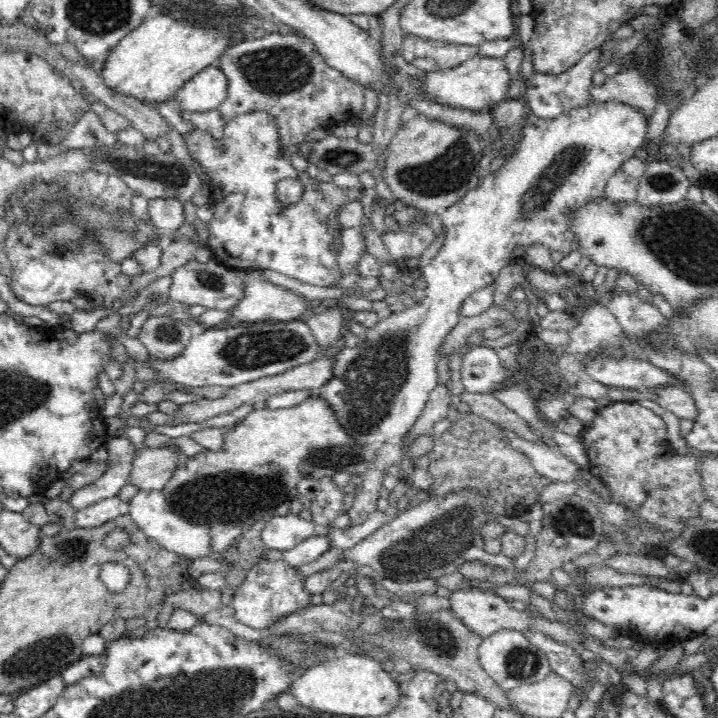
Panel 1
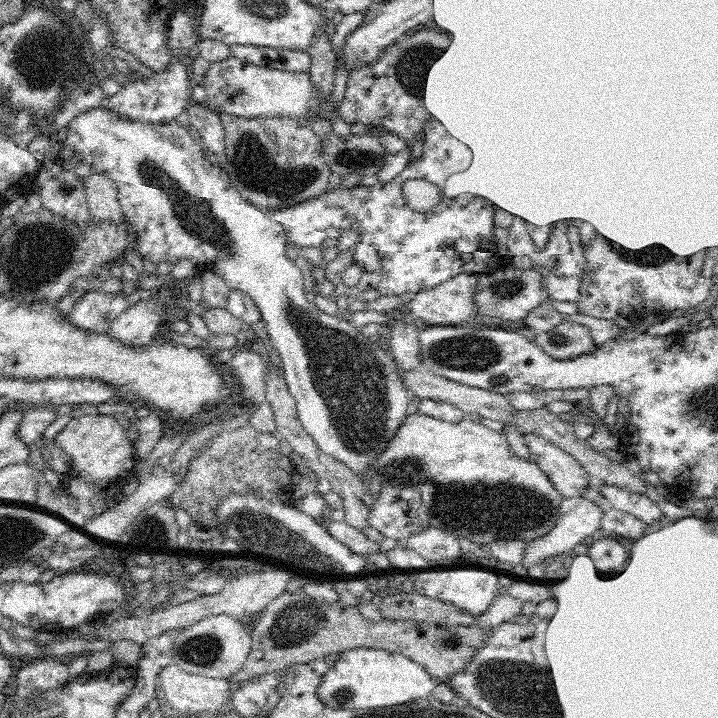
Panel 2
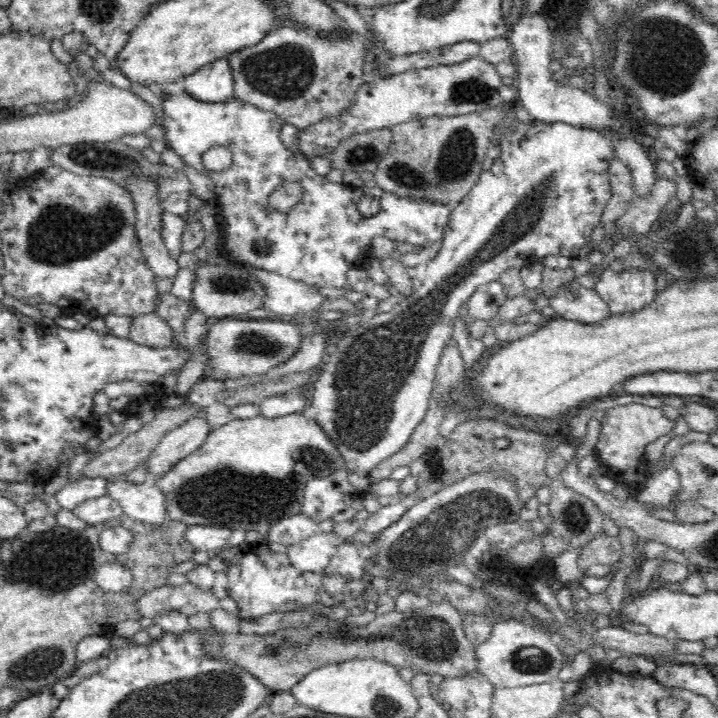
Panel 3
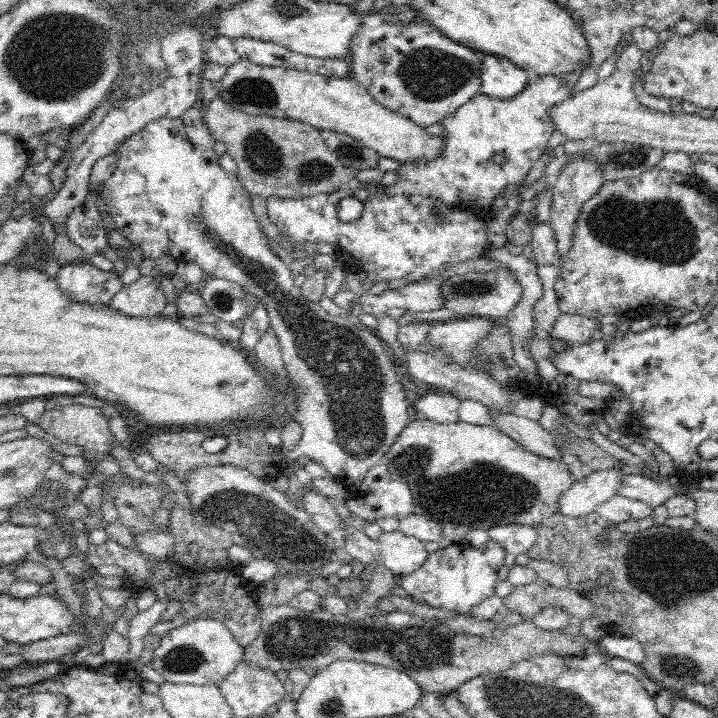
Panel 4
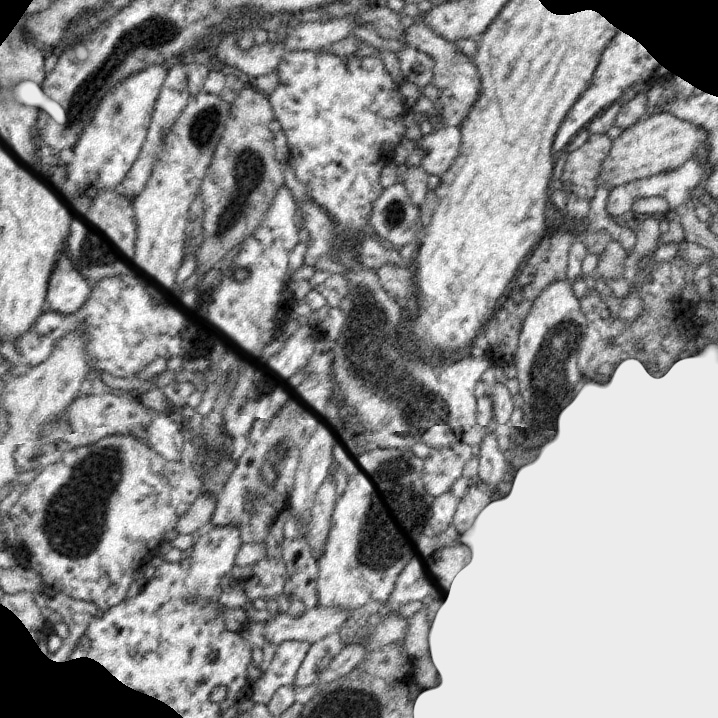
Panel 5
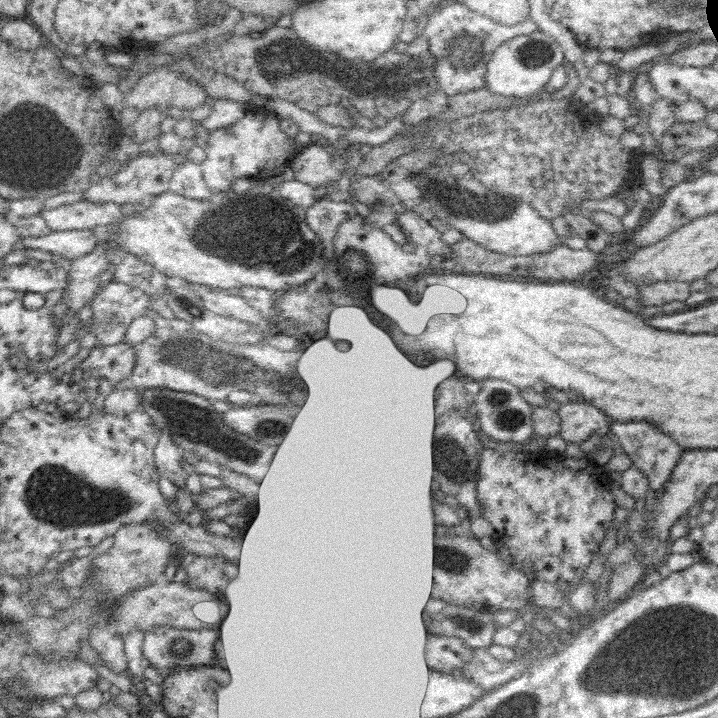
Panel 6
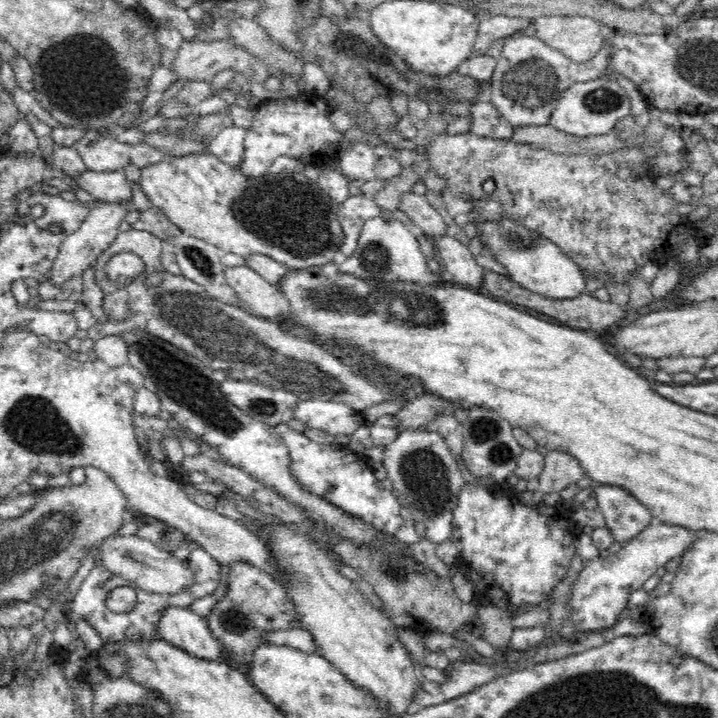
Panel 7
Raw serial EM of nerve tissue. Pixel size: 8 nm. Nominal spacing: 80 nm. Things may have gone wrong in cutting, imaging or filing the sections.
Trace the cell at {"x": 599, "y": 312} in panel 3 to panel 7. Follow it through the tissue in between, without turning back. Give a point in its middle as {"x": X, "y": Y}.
{"x": 560, "y": 469}

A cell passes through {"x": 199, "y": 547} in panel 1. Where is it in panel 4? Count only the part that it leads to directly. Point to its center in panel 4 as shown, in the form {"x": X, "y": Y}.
{"x": 583, "y": 498}

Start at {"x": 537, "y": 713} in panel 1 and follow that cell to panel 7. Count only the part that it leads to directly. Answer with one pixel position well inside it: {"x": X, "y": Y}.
{"x": 577, "y": 37}

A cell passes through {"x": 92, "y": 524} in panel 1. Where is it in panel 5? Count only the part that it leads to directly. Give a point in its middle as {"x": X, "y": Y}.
{"x": 321, "y": 653}

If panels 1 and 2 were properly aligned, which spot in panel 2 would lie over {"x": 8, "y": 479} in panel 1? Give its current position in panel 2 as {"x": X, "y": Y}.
{"x": 716, "y": 491}

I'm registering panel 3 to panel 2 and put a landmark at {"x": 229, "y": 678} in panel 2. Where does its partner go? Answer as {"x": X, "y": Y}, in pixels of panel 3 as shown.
{"x": 498, "y": 688}

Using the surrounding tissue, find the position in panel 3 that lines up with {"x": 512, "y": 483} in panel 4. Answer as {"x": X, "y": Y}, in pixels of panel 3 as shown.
{"x": 205, "y": 483}

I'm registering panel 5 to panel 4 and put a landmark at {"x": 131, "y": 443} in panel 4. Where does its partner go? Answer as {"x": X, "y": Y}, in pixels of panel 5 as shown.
{"x": 564, "y": 229}

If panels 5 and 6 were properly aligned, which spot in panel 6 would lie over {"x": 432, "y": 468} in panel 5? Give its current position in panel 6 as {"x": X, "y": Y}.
{"x": 323, "y": 228}

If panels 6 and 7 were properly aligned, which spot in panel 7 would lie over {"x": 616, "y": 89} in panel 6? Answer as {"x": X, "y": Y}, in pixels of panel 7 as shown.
{"x": 669, "y": 153}

